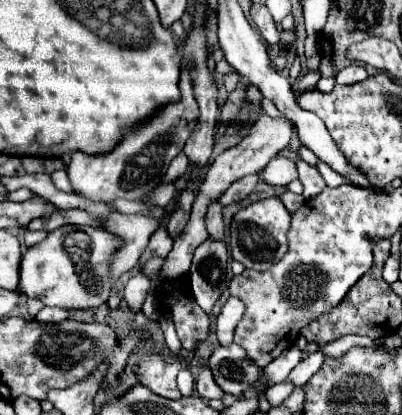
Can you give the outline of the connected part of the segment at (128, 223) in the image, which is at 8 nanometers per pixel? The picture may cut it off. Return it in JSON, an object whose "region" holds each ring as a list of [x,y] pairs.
{"region":[[[114,212],[108,216],[106,228],[108,232],[116,236],[120,234],[120,238],[126,242],[122,250],[116,254],[116,260],[112,264],[112,278],[118,280],[122,274],[126,274],[128,270],[136,266],[140,254],[148,246],[152,232],[158,228],[158,220],[148,218],[148,216],[132,216],[132,214]]]}

